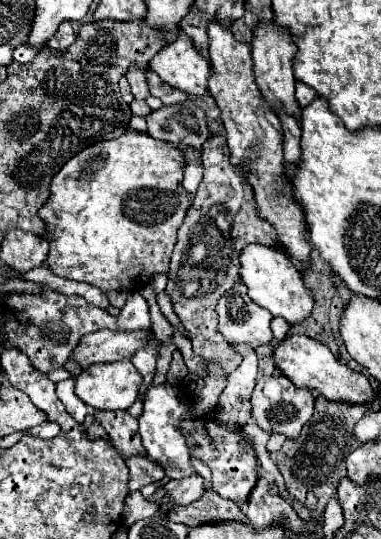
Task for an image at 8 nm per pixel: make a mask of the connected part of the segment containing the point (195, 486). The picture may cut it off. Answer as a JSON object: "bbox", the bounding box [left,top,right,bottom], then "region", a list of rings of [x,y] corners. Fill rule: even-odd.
{"bbox":[162,474,204,506],"region":[[[192,474],[180,480],[170,480],[162,488],[170,492],[170,498],[176,506],[186,506],[204,494],[204,478],[200,474]]]}

